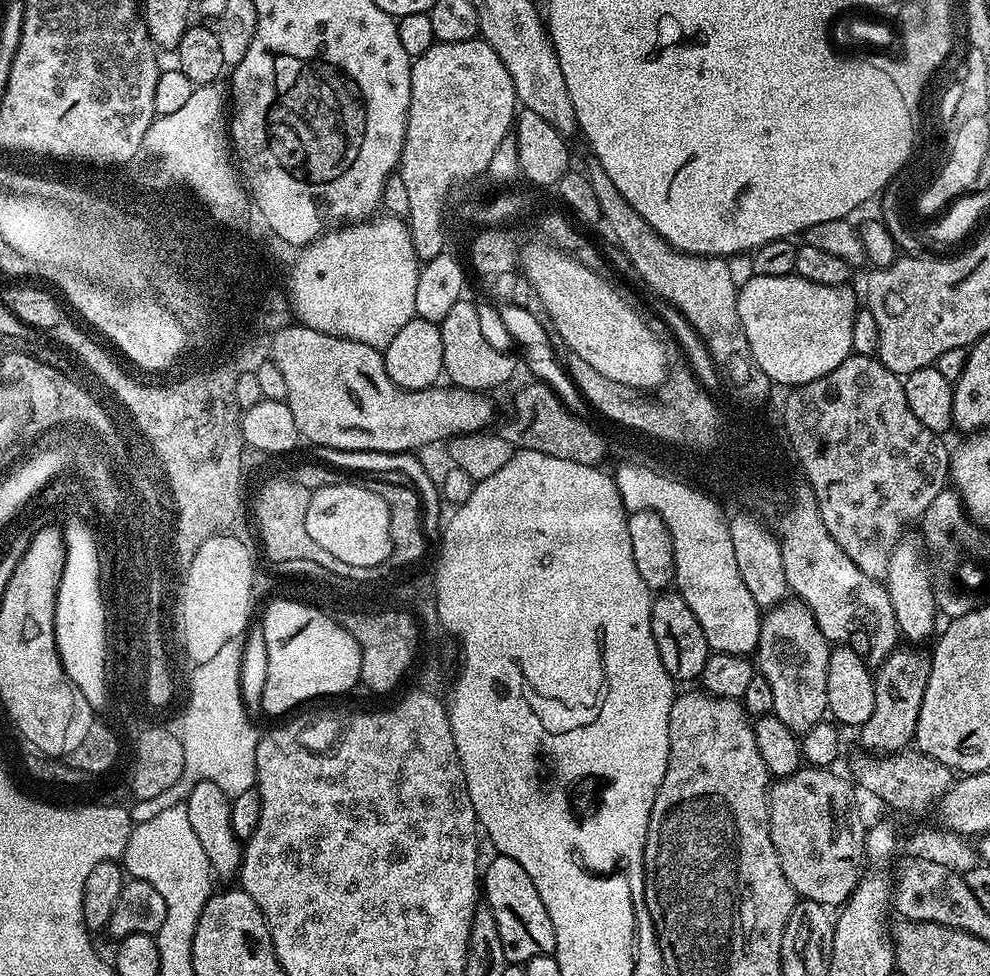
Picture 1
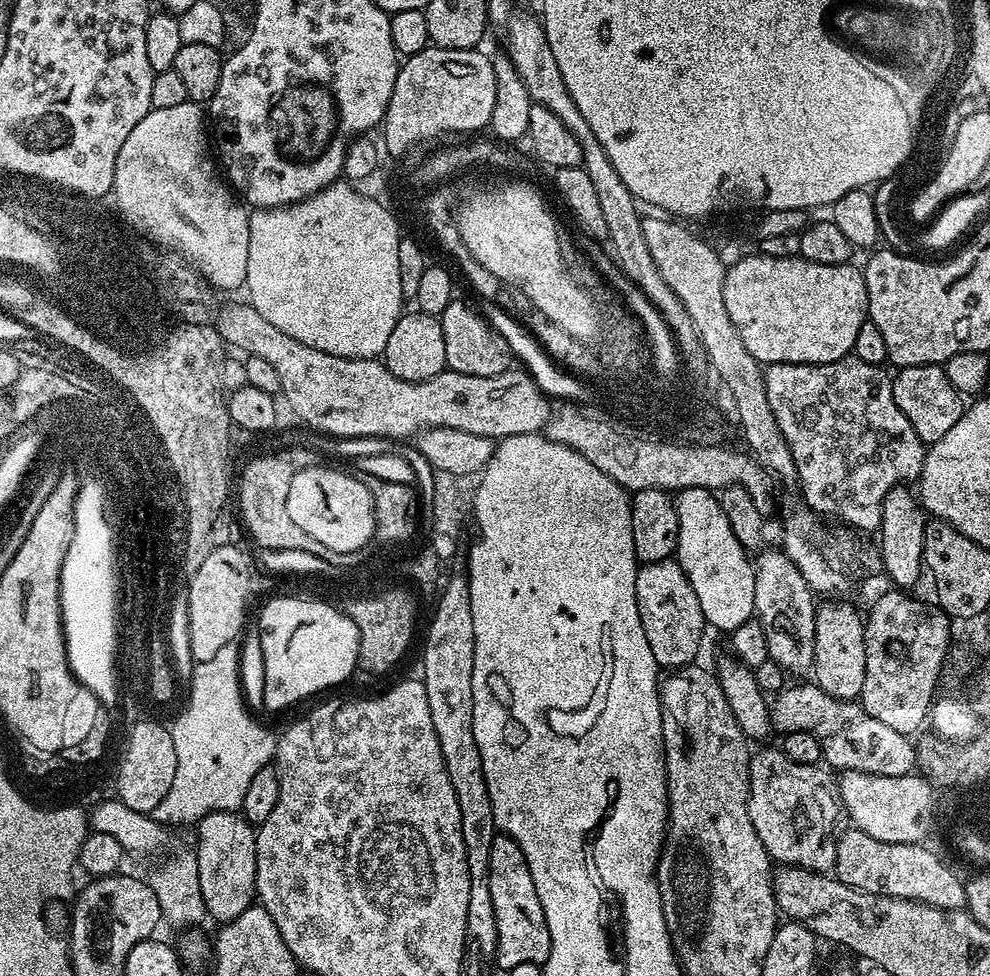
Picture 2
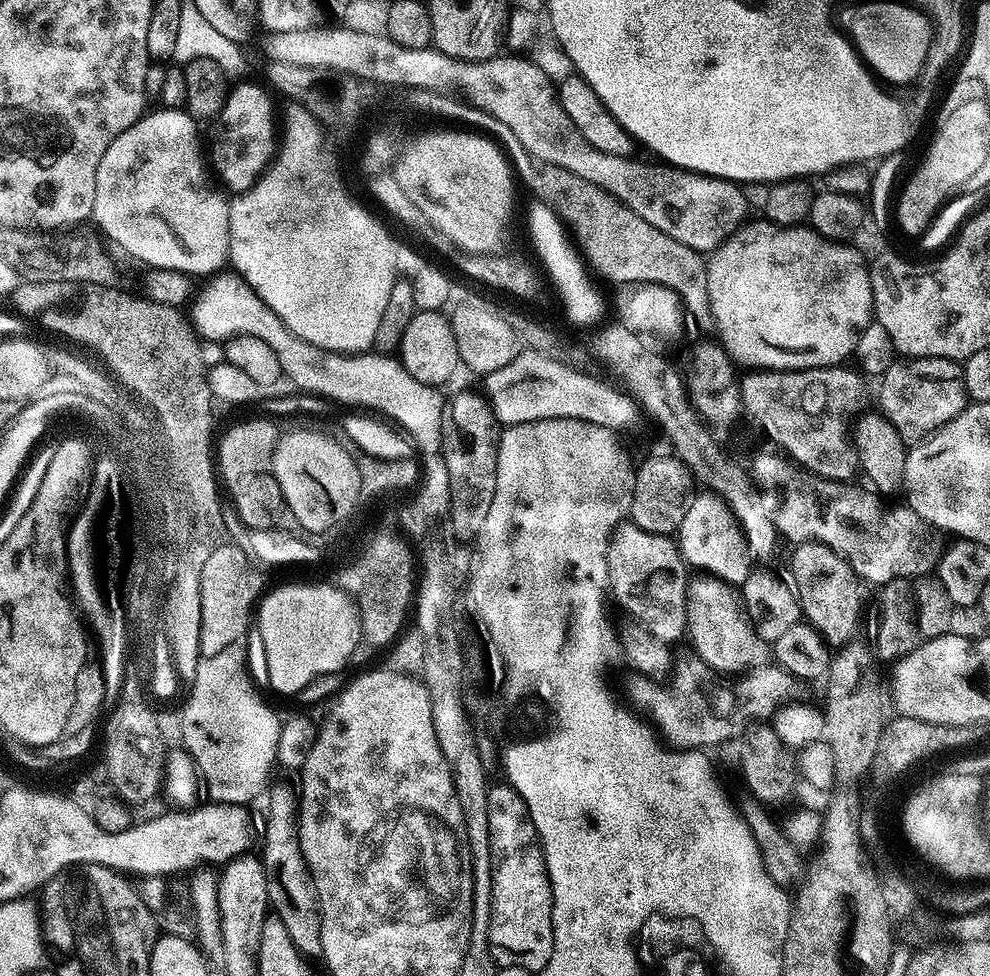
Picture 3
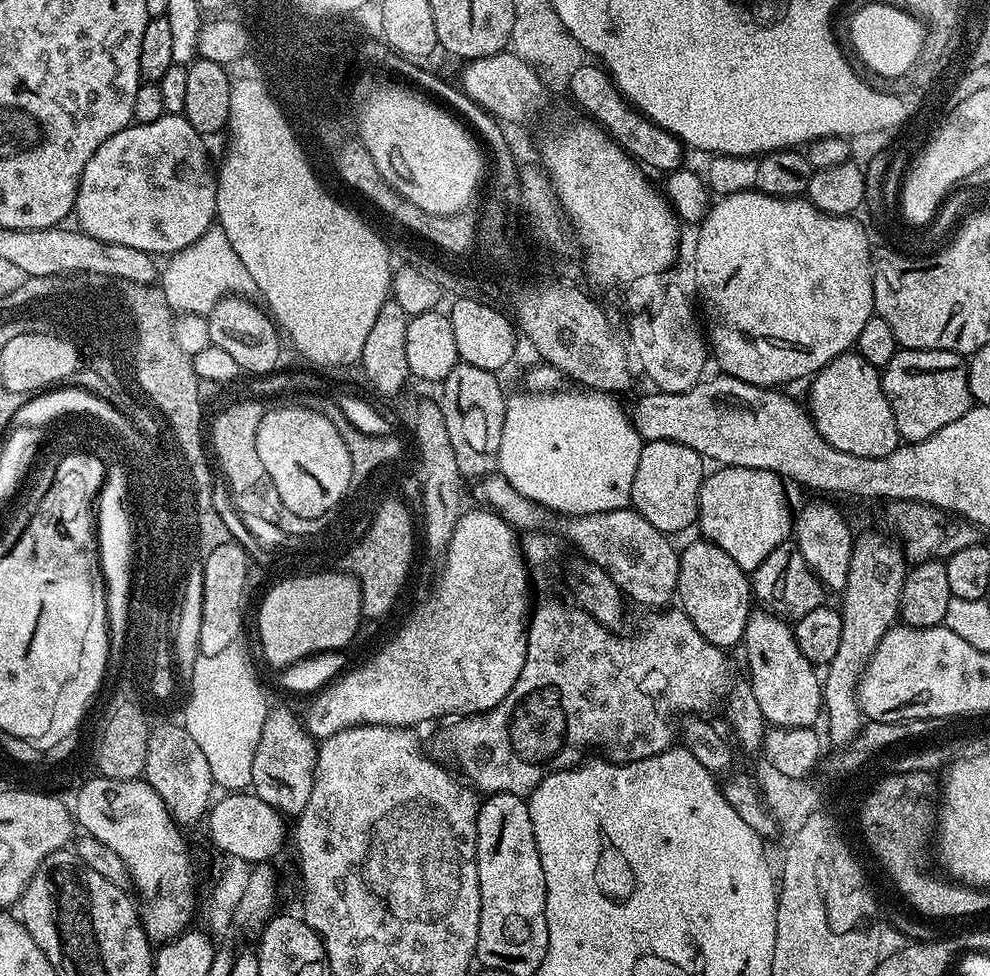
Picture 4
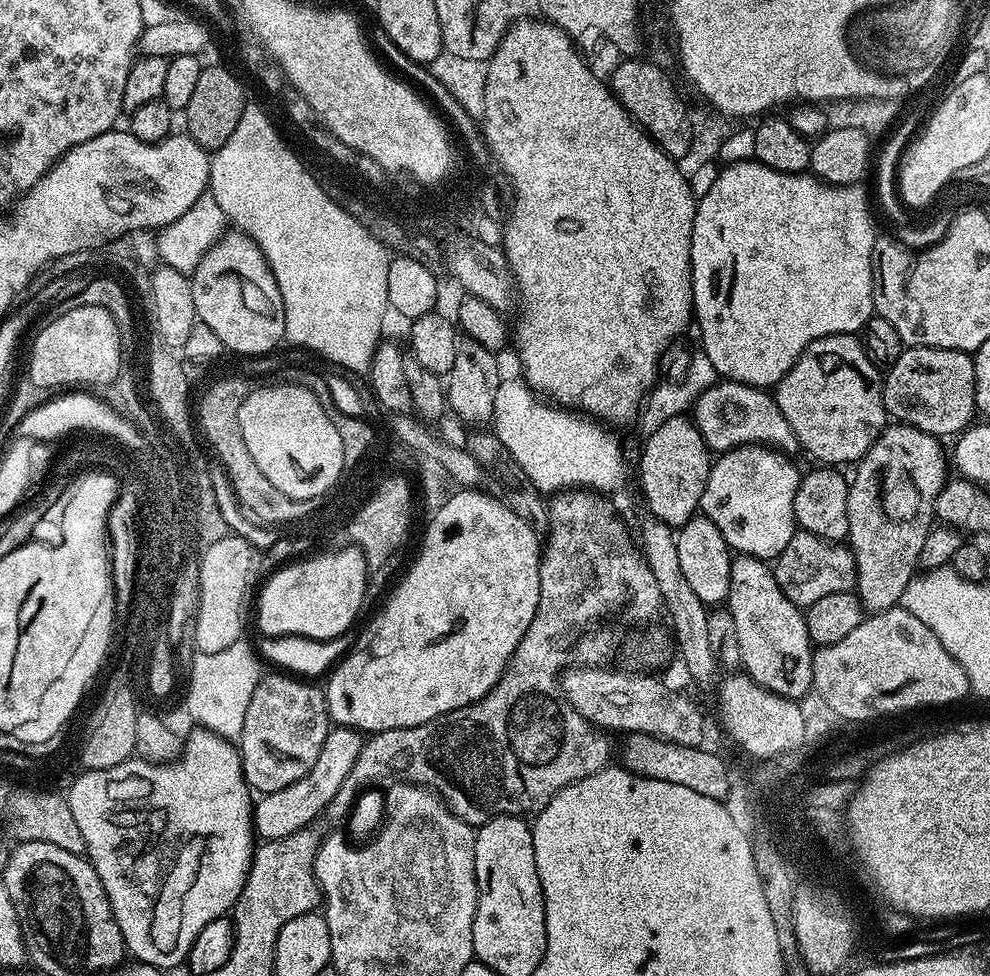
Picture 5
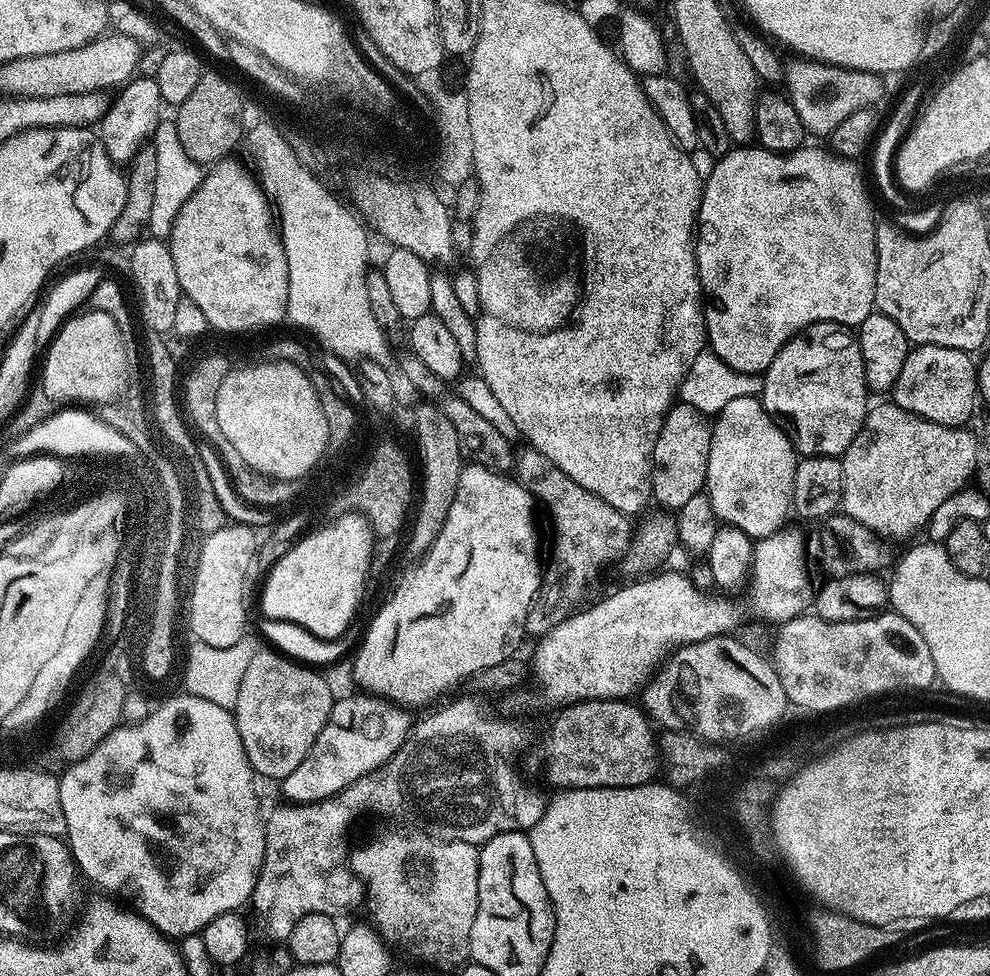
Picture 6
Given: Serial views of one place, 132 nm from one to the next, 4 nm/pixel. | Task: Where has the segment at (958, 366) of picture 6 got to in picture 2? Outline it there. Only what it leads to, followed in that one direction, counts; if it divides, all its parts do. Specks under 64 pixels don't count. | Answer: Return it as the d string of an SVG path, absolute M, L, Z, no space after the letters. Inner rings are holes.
M919 364L899 369L892 380L892 397L896 410L908 420L908 428L916 432L925 446L930 446L954 427L954 422L962 418L966 407L965 397L950 382L939 364Z

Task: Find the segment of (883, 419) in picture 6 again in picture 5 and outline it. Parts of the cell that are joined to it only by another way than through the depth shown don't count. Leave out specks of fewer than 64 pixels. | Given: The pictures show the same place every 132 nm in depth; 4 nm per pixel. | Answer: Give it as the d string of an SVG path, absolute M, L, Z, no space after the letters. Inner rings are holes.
M892 422L855 465L847 492L848 546L856 564L856 593L867 613L875 614L897 607L902 592L919 567L923 543L934 522L933 502L949 479L950 460L937 437L909 424Z

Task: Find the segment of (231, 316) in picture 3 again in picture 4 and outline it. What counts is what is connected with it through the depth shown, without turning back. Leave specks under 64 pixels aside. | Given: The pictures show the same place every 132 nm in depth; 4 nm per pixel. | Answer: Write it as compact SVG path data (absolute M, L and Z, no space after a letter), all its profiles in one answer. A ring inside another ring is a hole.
M218 224L208 228L198 242L192 243L186 250L173 253L167 260L166 268L163 267L160 272L160 287L177 313L206 316L227 294L251 300L259 295L250 270L242 265L242 260Z

